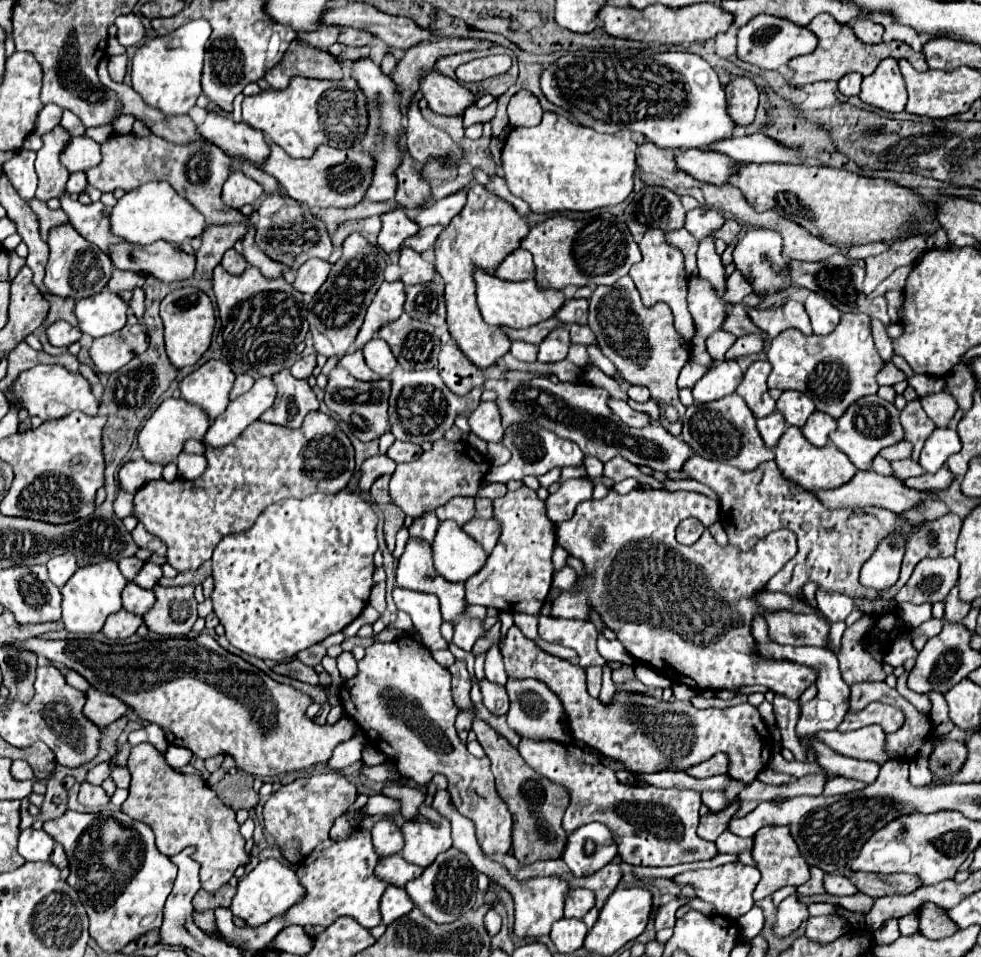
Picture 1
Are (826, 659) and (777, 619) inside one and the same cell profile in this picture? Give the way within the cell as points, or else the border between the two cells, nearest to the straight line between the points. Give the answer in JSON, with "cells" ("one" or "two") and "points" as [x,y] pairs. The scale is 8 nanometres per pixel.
{"cells":"two","points":[[764,616],[766,624],[768,625],[768,636],[771,641],[776,641],[778,644],[790,645],[793,647],[826,646]]}

